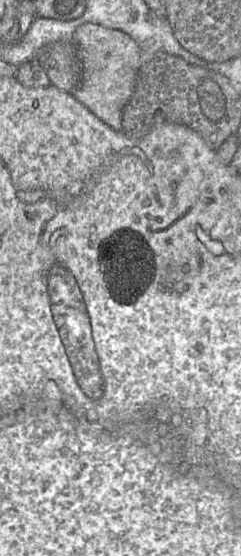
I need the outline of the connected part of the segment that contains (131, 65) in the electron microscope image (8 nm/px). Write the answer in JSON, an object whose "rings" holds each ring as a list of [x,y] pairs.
{"rings":[[[93,23],[79,26],[73,42],[82,65],[81,81],[73,96],[113,130],[122,131],[122,110],[136,86],[141,48],[128,34]]]}

